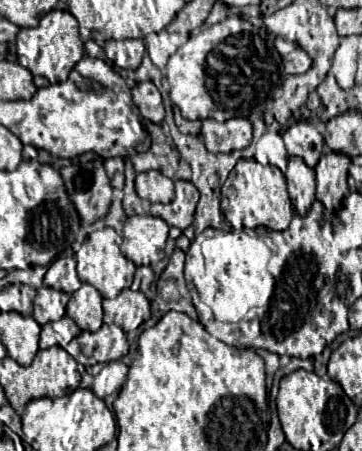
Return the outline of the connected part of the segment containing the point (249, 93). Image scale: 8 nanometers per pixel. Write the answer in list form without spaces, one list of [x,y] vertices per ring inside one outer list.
[[[227,16],[225,20],[205,26],[199,34],[191,36],[169,58],[165,76],[171,100],[179,106],[183,118],[213,118],[217,122],[231,118],[261,118],[265,106],[283,82],[281,56],[277,50],[275,54],[271,52],[265,32],[241,16]]]

